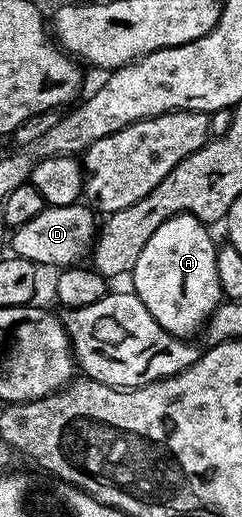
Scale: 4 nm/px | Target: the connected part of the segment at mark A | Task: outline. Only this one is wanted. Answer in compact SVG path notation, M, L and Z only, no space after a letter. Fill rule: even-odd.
M173 216L148 238L136 258L132 291L148 306L148 314L173 336L194 338L197 332L199 335L210 315L223 303L220 278L216 278L218 250L210 232L211 229L194 216Z

